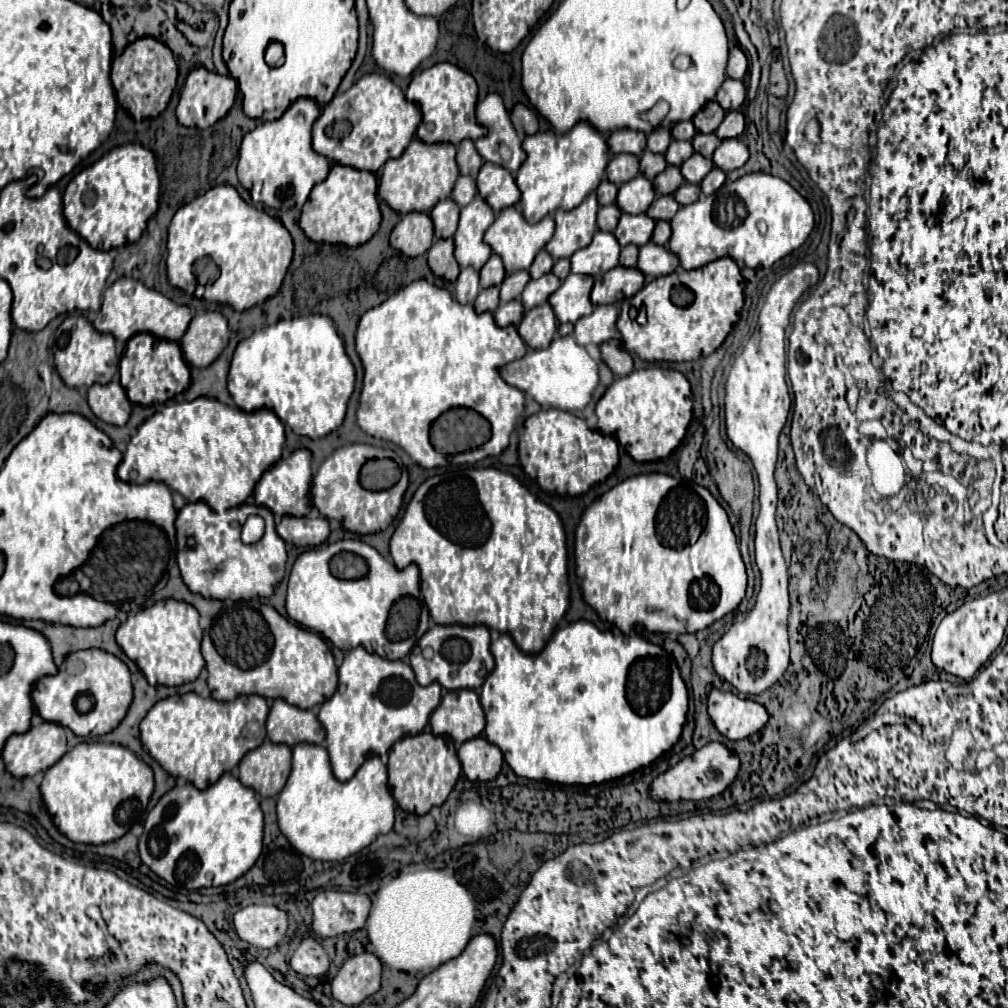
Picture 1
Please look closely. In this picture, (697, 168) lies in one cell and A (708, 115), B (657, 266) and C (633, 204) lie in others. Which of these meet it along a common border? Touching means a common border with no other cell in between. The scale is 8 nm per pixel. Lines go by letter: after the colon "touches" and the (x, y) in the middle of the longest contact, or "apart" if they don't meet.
A: apart
B: apart
C: apart

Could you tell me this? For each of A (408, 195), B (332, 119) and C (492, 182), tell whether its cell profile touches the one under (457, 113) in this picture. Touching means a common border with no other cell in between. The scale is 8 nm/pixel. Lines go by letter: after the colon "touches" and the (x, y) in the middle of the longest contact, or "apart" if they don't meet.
A: touches (434, 143)
B: touches (418, 108)
C: apart

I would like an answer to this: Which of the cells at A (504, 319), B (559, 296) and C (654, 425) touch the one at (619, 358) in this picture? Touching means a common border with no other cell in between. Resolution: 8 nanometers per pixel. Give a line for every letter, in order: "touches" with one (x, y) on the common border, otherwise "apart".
A: apart
B: apart
C: touches (627, 374)

